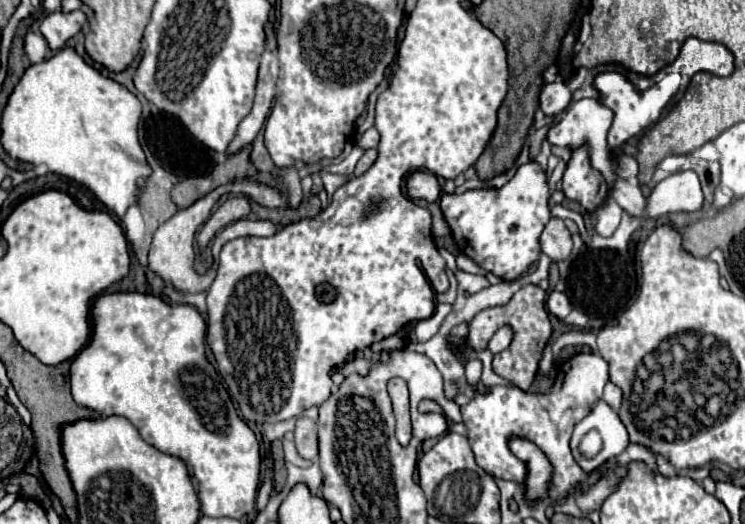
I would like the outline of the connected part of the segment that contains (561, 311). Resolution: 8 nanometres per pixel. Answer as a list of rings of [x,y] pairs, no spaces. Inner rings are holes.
[[[551,292],[549,298],[547,298],[547,310],[553,316],[557,316],[559,320],[563,320],[571,312],[569,298],[565,298],[565,294],[561,294],[561,292]]]

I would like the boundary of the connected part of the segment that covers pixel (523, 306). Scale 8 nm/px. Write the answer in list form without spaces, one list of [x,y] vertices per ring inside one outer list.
[[[533,284],[523,286],[511,298],[511,302],[507,302],[505,306],[481,310],[481,314],[477,314],[477,318],[473,318],[469,324],[469,336],[467,338],[475,350],[487,348],[487,342],[491,340],[491,336],[501,326],[511,326],[513,342],[507,350],[503,350],[501,354],[495,356],[495,368],[497,368],[497,372],[501,370],[501,378],[505,378],[507,382],[511,382],[513,386],[517,386],[521,390],[529,390],[531,382],[535,380],[537,364],[541,360],[541,352],[543,352],[543,348],[551,336],[551,322],[549,322],[547,310],[545,310],[545,298],[547,298],[547,292],[541,290],[539,286],[533,286]]]

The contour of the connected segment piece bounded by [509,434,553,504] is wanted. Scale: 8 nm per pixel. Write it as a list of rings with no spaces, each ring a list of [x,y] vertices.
[[[515,434],[509,438],[509,450],[527,468],[525,480],[519,484],[523,490],[523,498],[529,504],[537,504],[539,500],[549,498],[549,488],[551,488],[551,480],[553,480],[553,466],[547,460],[547,456],[541,452],[541,448],[535,446],[531,440]]]

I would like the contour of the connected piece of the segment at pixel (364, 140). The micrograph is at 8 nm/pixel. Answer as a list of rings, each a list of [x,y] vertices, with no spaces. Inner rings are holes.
[[[369,128],[369,130],[359,138],[357,144],[359,144],[363,150],[377,148],[377,144],[379,144],[379,134],[377,134],[377,130],[375,130],[375,128]]]

